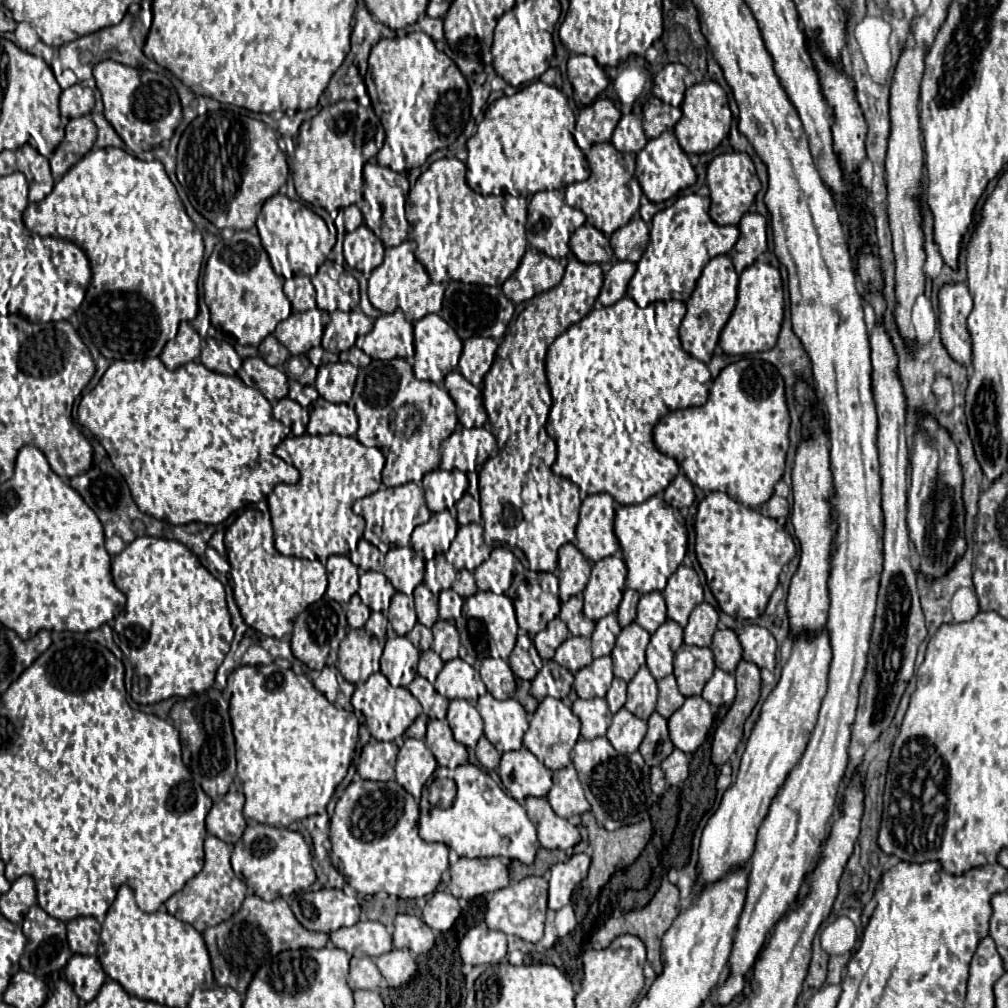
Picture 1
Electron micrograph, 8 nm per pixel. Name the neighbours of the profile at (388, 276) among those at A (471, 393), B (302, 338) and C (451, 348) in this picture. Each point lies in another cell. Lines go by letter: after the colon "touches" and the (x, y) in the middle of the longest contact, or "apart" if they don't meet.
A: apart
B: apart
C: touches (425, 316)

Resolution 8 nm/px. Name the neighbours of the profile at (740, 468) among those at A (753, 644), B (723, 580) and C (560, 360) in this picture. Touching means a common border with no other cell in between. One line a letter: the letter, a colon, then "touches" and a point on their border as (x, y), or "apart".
A: apart
B: touches (734, 499)
C: touches (669, 413)

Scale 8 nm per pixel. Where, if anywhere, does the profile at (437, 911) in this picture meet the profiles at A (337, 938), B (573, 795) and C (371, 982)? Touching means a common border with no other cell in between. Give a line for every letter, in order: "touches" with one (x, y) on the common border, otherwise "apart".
A: apart
B: apart
C: apart

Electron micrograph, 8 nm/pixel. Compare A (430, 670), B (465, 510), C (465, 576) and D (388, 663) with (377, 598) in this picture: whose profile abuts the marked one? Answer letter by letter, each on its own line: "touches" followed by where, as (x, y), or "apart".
A: apart
B: apart
C: apart
D: apart

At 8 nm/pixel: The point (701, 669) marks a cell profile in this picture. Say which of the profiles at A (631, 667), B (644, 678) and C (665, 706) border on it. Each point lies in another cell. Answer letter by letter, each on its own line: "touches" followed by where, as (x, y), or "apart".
A: apart
B: apart
C: touches (678, 687)

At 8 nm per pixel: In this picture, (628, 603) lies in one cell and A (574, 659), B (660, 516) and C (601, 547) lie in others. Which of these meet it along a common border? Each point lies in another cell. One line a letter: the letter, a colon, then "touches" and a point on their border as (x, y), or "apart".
A: apart
B: touches (635, 590)
C: apart

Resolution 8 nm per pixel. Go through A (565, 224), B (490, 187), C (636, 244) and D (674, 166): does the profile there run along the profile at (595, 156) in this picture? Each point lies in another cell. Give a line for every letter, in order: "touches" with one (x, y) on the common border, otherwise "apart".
A: touches (574, 206)
B: touches (586, 178)
C: touches (623, 225)
D: touches (636, 177)

